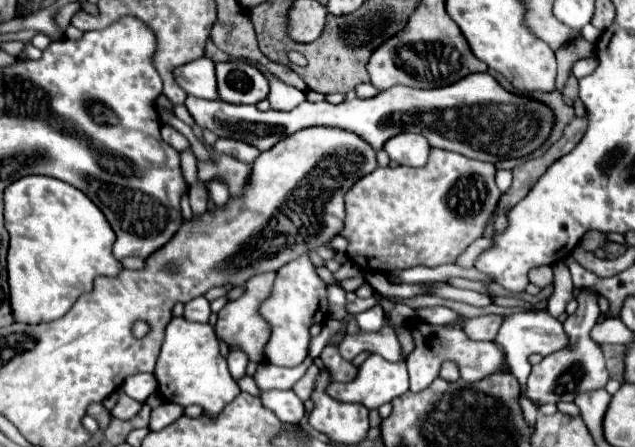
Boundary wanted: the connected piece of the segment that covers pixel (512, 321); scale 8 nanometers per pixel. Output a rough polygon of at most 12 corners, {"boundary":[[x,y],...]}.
{"boundary":[[547,309],[503,317],[495,339],[520,384],[525,420],[538,407],[524,395],[529,355],[567,347]]}

